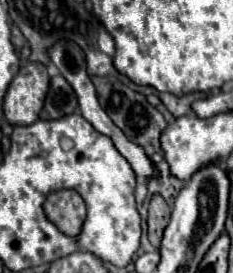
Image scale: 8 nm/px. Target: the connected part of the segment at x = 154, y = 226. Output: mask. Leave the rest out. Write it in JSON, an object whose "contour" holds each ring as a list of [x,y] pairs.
{"contour":[[[154,194],[148,208],[148,240],[154,248],[160,246],[160,236],[170,220],[170,208],[160,194]]]}

